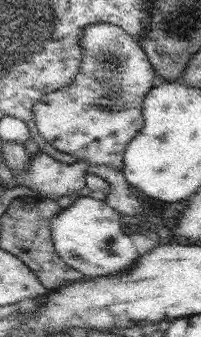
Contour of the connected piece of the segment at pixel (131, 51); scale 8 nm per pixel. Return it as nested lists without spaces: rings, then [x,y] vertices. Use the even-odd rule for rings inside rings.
[[[113,23],[91,25],[83,33],[85,60],[72,85],[46,95],[35,104],[41,134],[58,149],[89,161],[125,169],[128,146],[145,128],[148,91],[156,79],[143,39]]]

